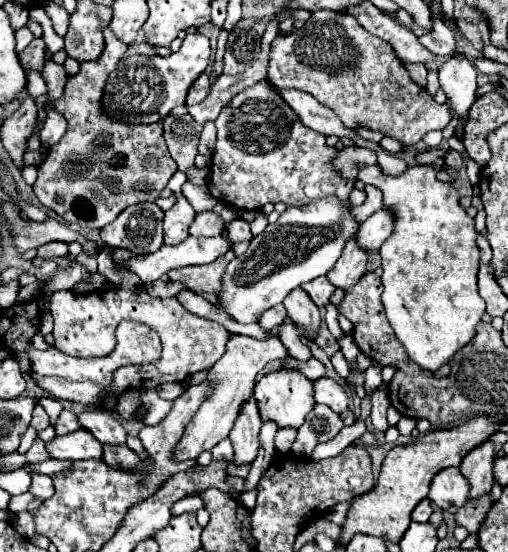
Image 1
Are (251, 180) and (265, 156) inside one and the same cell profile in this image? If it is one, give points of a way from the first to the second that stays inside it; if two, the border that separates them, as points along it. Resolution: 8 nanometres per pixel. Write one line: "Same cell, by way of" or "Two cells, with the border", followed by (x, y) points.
Same cell, by way of (263, 169)

